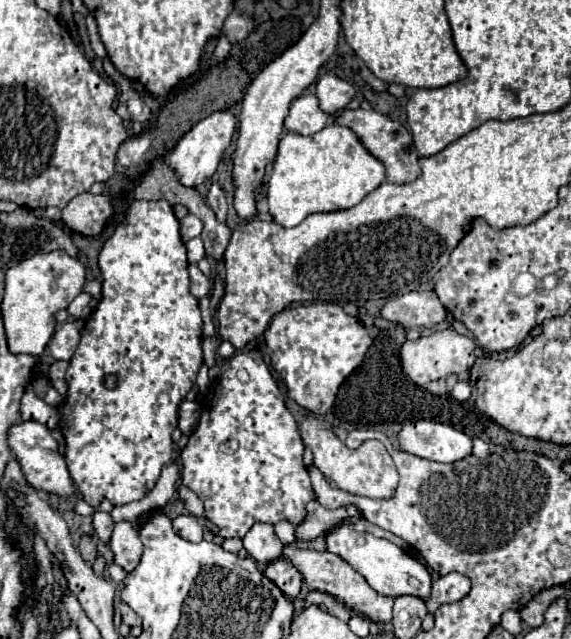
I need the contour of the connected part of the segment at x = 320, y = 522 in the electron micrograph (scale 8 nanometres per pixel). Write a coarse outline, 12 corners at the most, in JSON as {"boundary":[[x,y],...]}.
{"boundary":[[318,501],[296,529],[296,541],[324,535],[328,525],[358,519],[356,505],[328,511]]}

